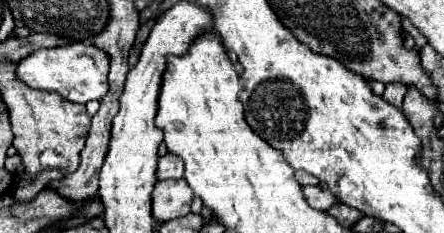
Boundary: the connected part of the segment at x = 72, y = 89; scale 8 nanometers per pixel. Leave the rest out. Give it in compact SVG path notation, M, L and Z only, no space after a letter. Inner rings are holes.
M71 43L61 47L37 49L29 53L17 63L17 77L33 89L55 91L63 99L73 103L87 103L91 99L101 99L107 93L107 73L109 73L109 57L101 49L95 49L87 43Z

